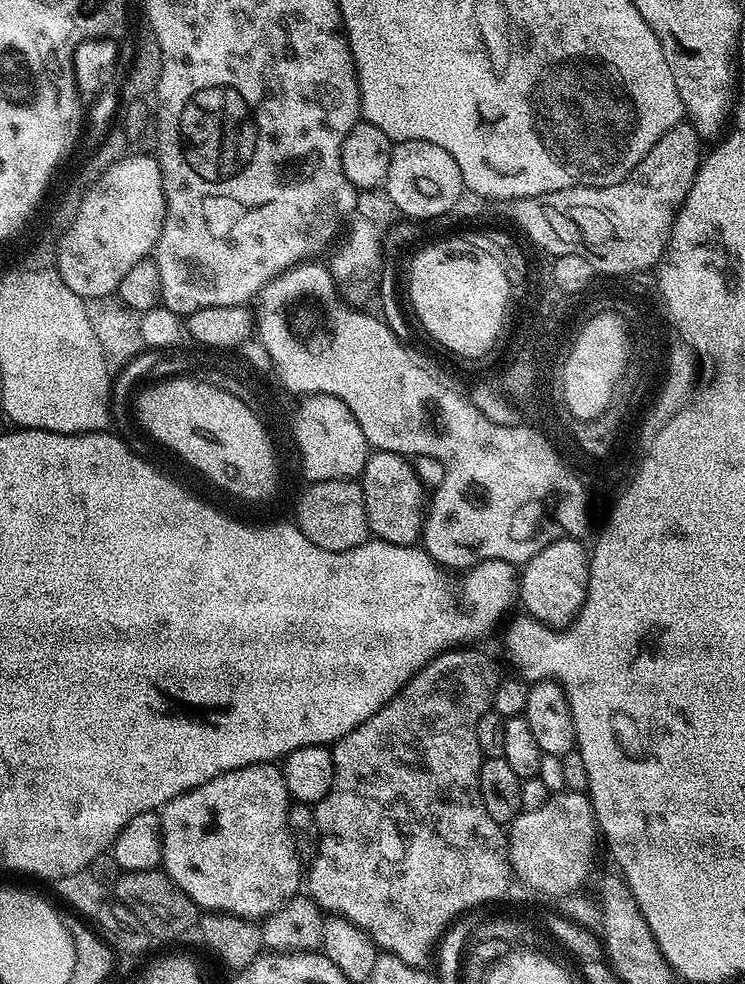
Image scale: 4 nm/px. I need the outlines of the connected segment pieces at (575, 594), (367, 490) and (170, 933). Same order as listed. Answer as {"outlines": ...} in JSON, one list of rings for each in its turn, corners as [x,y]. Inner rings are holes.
{"outlines":[[[[567,538],[556,540],[534,554],[534,558],[523,565],[519,578],[518,600],[521,605],[524,603],[523,611],[552,628],[567,628],[586,602],[584,556],[580,556],[580,548],[576,548],[576,544],[572,544]]],[[[379,450],[373,451],[368,457],[366,466],[363,472],[358,477],[358,483],[362,494],[364,495],[364,505],[366,506],[366,518],[368,519],[368,531],[377,540],[385,540],[391,544],[407,544],[409,546],[415,545],[421,539],[422,529],[424,527],[424,517],[426,515],[426,492],[424,496],[424,488],[420,485],[420,476],[412,469],[413,461],[406,456],[399,456],[397,452],[381,452]]],[[[151,868],[141,872],[124,872],[114,881],[114,899],[124,904],[146,926],[146,930],[157,941],[176,940],[183,932],[197,927],[198,909],[196,904],[181,890],[168,873]]]]}

